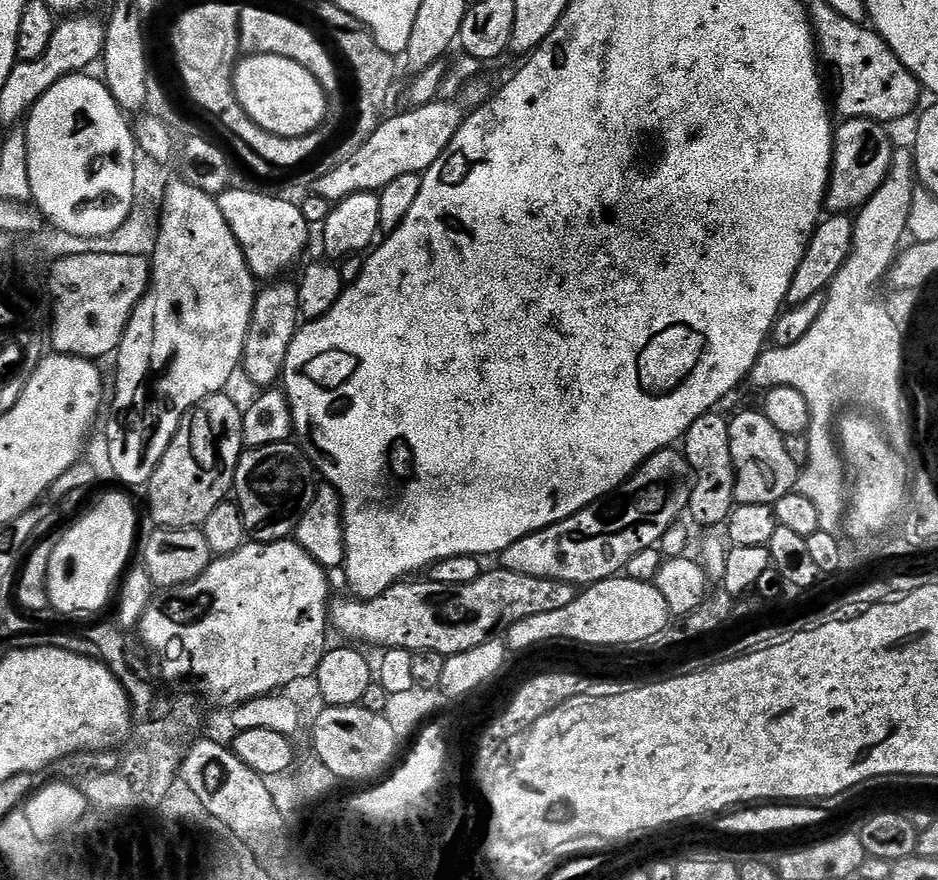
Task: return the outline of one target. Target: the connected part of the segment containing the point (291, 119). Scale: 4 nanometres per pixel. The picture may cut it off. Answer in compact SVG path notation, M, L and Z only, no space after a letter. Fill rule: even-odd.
M245 55L237 63L234 79L236 97L244 107L244 113L258 122L258 126L277 136L312 136L330 111L323 83L290 58Z

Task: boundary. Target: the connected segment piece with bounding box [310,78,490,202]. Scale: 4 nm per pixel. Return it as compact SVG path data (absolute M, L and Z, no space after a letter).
M477 78L464 89L462 101L438 99L432 104L421 108L408 108L397 116L389 115L380 121L378 130L366 138L366 142L346 162L338 162L330 174L317 176L310 188L313 193L330 201L345 200L350 194L359 192L375 192L379 194L390 182L395 182L402 174L423 174L430 166L440 163L440 157L445 155L446 146L460 133L464 127L466 109L480 107L486 103L490 95L490 87L484 78Z

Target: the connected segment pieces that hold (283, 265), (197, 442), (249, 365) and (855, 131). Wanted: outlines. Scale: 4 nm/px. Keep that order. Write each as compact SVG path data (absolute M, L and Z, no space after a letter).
M228 186L216 201L222 210L222 218L226 218L230 230L234 230L234 238L238 238L238 246L242 246L242 254L257 281L272 282L283 277L284 271L303 254L310 225L302 218L302 210L295 199L283 200L268 192Z
M228 394L208 396L194 405L182 418L166 454L162 454L162 462L148 479L148 512L152 520L160 528L200 528L210 518L214 506L225 503L229 499L236 483L236 467L246 449L242 438L241 405L236 405Z
M284 278L277 279L257 291L250 326L246 334L242 372L245 372L249 382L257 384L257 389L260 390L273 387L281 379L286 354L290 350L290 342L302 323L296 284L292 282L287 284L286 281L287 279Z
M858 118L840 123L835 125L832 137L832 172L828 175L824 208L832 214L852 214L870 202L878 186L886 182L886 174L892 168L894 143L891 134L884 129L887 127L879 120Z

